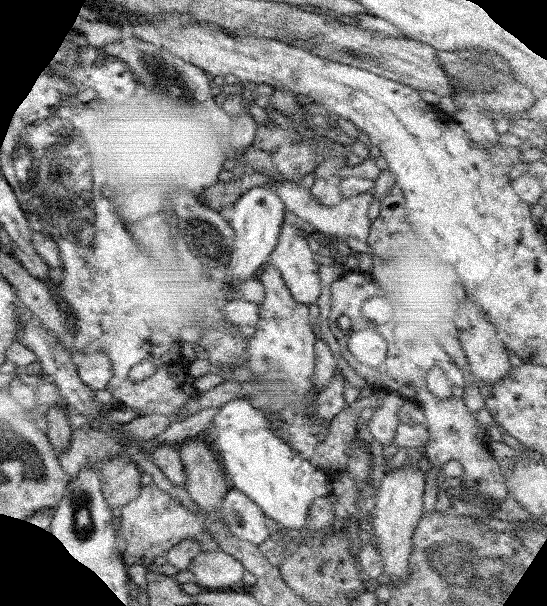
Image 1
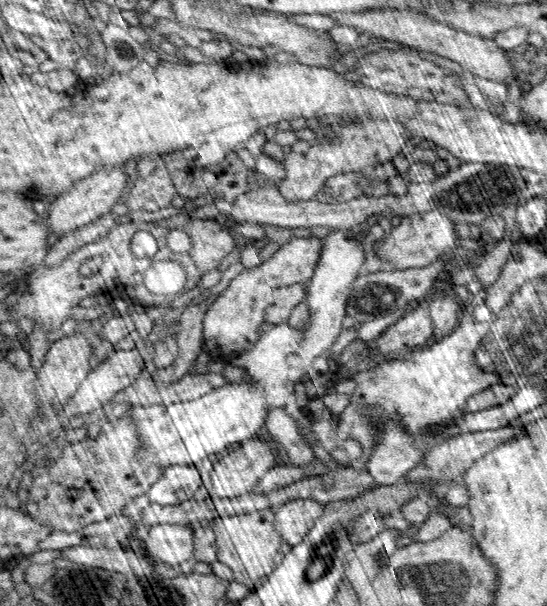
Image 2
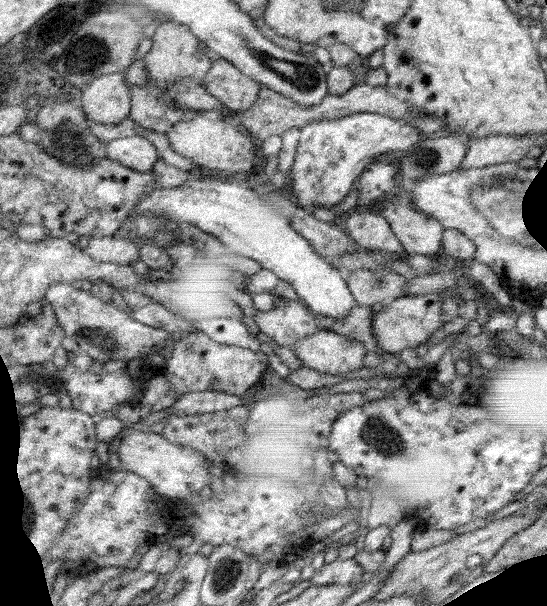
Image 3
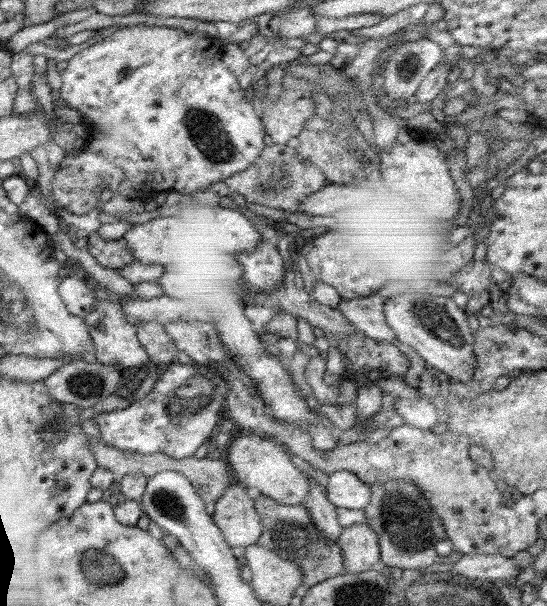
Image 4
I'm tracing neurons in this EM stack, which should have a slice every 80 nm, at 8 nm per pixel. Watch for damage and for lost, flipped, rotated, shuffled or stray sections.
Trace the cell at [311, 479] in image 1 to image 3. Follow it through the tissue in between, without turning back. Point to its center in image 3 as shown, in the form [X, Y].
[245, 224]

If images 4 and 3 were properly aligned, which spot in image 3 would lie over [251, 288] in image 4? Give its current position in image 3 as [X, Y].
[300, 310]

